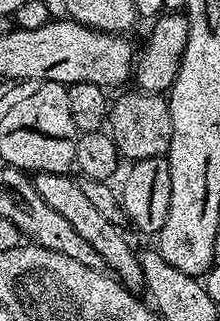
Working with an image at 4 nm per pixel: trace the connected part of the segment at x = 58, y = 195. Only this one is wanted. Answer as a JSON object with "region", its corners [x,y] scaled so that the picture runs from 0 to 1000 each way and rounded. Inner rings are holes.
{"region":[[[150,542],[145,558],[159,598],[177,598],[177,611],[195,611],[195,623],[286,673],[286,685],[309,685],[323,710],[341,710],[341,723],[359,723],[359,735],[377,735],[377,748],[395,748],[395,760],[432,773],[432,785],[450,785],[464,826],[505,844],[509,863],[573,903],[609,910],[659,903],[650,835],[623,807],[627,782],[605,779],[600,760],[550,732],[555,707],[505,698],[486,673],[464,673],[423,645],[414,620],[377,601],[364,564],[345,551],[332,558],[314,542]]]}

